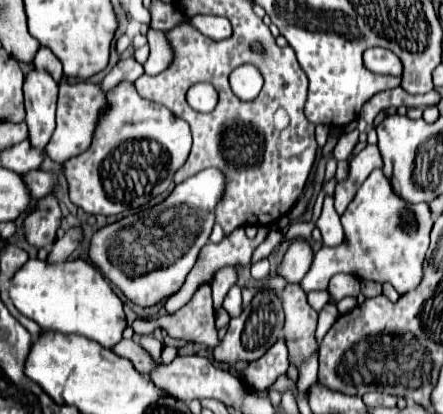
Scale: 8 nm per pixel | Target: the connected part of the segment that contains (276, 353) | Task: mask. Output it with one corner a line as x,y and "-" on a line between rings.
278,339
258,361
248,363
246,369
242,369
242,381
246,381
248,387
262,393
266,391
280,375
288,371
288,349
282,339

